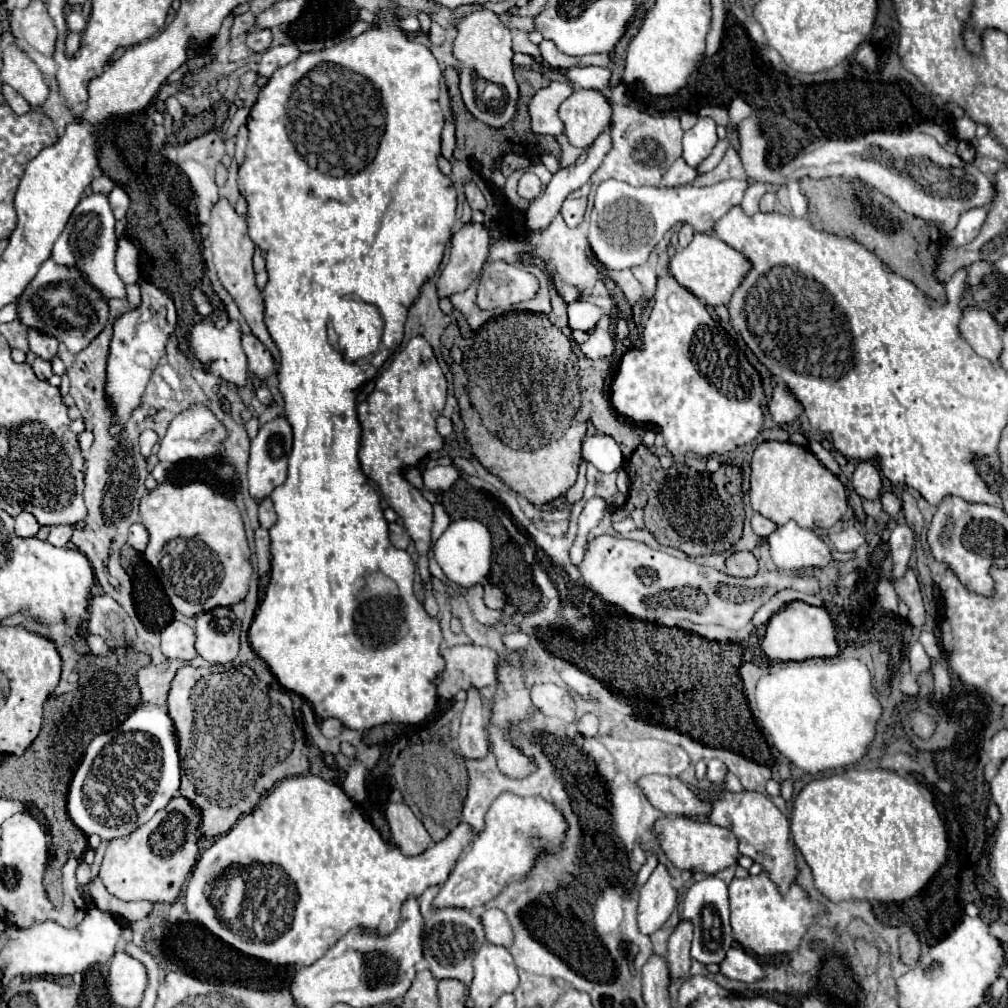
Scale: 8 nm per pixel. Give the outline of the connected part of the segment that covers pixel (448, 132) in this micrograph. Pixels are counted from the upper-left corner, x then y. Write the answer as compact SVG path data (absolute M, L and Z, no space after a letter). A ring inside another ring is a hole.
M445 121L441 134L441 154L448 160L453 159L453 152L456 147L455 126L453 121Z

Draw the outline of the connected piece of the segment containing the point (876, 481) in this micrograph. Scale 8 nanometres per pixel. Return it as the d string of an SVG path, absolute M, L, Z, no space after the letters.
M860 461L852 475L852 487L864 499L878 499L882 489L882 479L878 469L868 461Z

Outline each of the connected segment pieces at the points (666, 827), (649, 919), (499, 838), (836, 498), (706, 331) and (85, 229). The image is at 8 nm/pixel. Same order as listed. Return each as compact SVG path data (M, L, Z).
M662 815L652 831L656 833L656 839L660 843L660 849L666 853L666 857L680 869L680 871L690 871L690 873L720 873L732 863L738 861L738 839L730 833L730 829L712 825L702 819L694 817L684 817L684 815Z
M658 865L648 883L640 891L638 927L644 935L658 931L676 907L676 889L664 865Z
M514 793L498 795L486 813L482 833L458 859L448 881L440 887L432 903L434 909L458 907L470 911L482 907L490 897L496 897L502 891L502 885L526 877L536 855L540 851L554 851L562 843L566 829L568 823L562 813L554 805L542 801L542 797L520 797Z
M762 441L750 459L750 505L776 525L794 519L804 529L832 527L846 513L846 489L808 447L780 441Z
M670 275L658 279L654 307L642 333L642 347L626 351L618 363L618 371L610 383L610 403L628 421L652 423L660 429L666 449L674 457L694 453L708 459L710 455L732 453L752 443L764 423L764 387L760 373L752 367L738 343L732 343L728 331L712 319L706 305L682 289Z
M88 193L76 205L66 229L58 237L52 249L52 259L58 265L78 265L82 273L86 273L86 281L94 285L106 299L126 299L126 285L114 271L114 255L116 255L116 235L114 235L114 215L104 193Z

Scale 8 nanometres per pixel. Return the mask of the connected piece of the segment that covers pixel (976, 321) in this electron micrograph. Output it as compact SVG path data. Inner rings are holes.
M970 305L962 311L962 319L958 323L958 331L964 337L964 341L980 355L990 361L998 361L998 353L1002 351L1002 339L1000 339L1000 327L994 321L994 317L976 307Z

